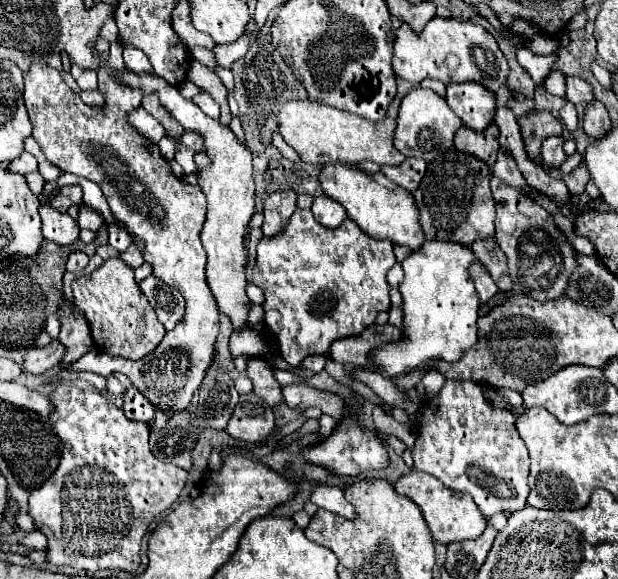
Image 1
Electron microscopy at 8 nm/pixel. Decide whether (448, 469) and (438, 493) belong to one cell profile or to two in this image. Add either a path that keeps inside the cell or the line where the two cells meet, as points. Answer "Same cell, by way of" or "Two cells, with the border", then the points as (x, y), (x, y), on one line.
Two cells, with the border (414, 470), (436, 477), (443, 485), (446, 485), (453, 491), (469, 494), (473, 497), (473, 501), (479, 507), (480, 512), (488, 518)

